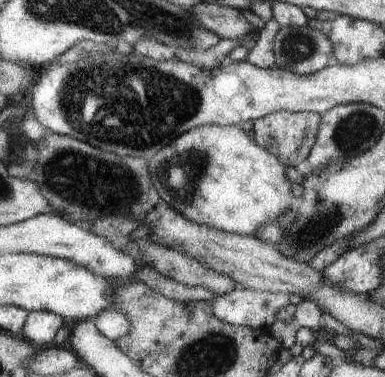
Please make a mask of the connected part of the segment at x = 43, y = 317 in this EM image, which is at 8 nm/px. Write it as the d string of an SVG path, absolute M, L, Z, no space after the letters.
M31 311L21 328L21 333L25 340L30 340L39 347L47 347L54 344L55 334L65 323L67 320L54 312Z

